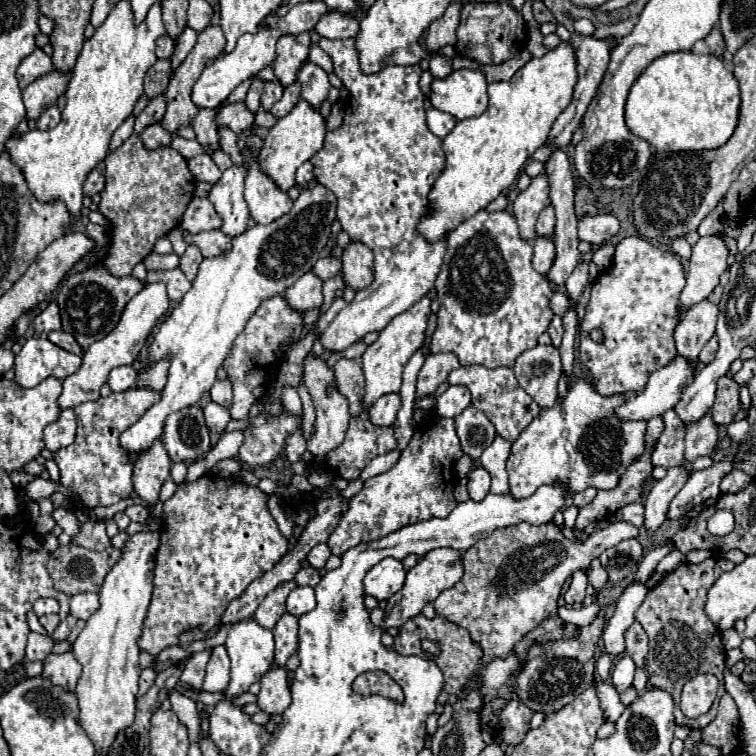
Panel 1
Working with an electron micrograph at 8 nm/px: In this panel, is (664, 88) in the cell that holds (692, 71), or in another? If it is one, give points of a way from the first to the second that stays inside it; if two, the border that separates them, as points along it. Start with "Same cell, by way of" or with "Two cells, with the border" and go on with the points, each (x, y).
Same cell, by way of (681, 72), (673, 81)

